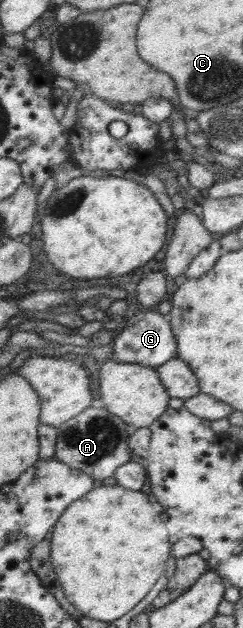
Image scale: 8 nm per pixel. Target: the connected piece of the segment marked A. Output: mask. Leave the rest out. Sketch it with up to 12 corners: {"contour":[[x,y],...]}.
{"contour":[[96,404],[57,427],[53,458],[102,481],[133,459]]}

